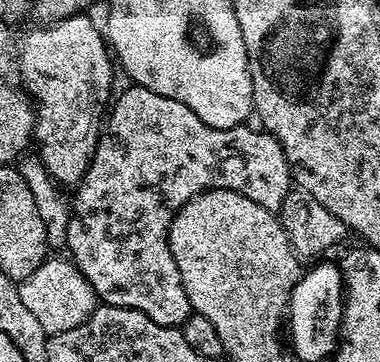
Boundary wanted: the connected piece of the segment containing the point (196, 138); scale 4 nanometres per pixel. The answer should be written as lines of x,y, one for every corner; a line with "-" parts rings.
128,85
128,88
120,96
118,95
115,96
114,102
107,112
106,126
103,128
99,143
96,144
96,152
92,158
92,164
88,166
84,180
75,188
76,200
71,200
70,203
66,247
67,250
72,250
70,252
72,262
84,274
90,286
96,290
96,298
101,304
109,307
133,307
135,311
141,311
146,317
158,321
158,325
183,328
184,323
188,320
188,316
193,314
193,310
188,300
186,289
180,284
178,265
170,253
170,245
168,244
168,230
176,212
181,207
185,207
200,192
215,191
217,189
221,191
237,191
239,195
250,197
250,201
261,203
267,211
279,212
282,201
286,201
289,191
293,190
294,187
292,169
288,166
286,153
279,141
273,135
269,135
255,126
252,128
248,127
249,125
241,125
231,127
230,129
211,127
202,122
185,103
180,103
178,100
170,97
162,97
145,87

